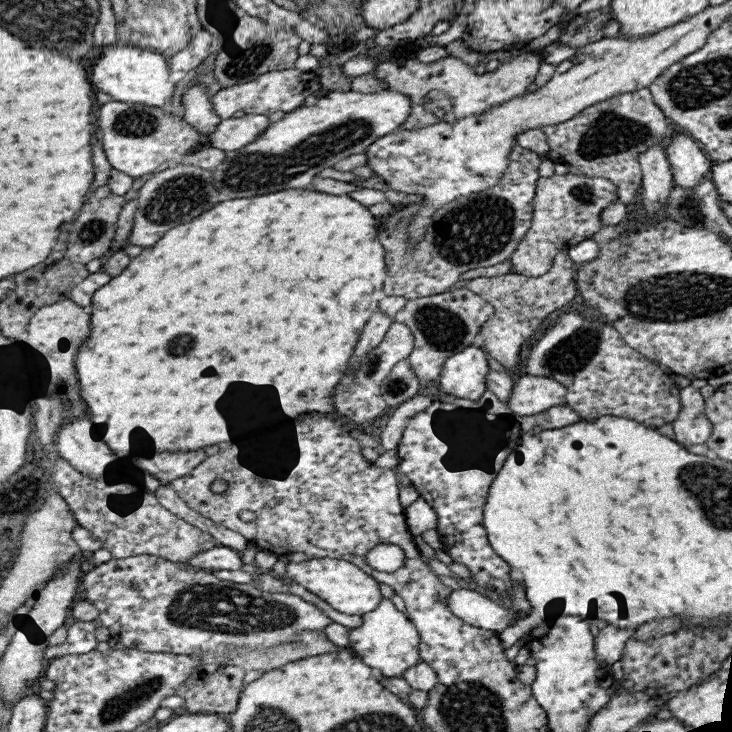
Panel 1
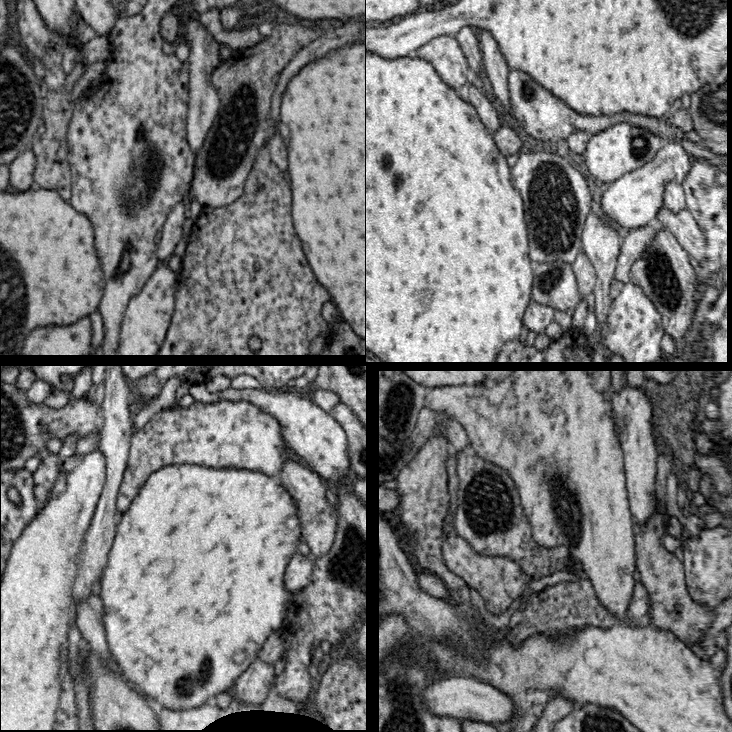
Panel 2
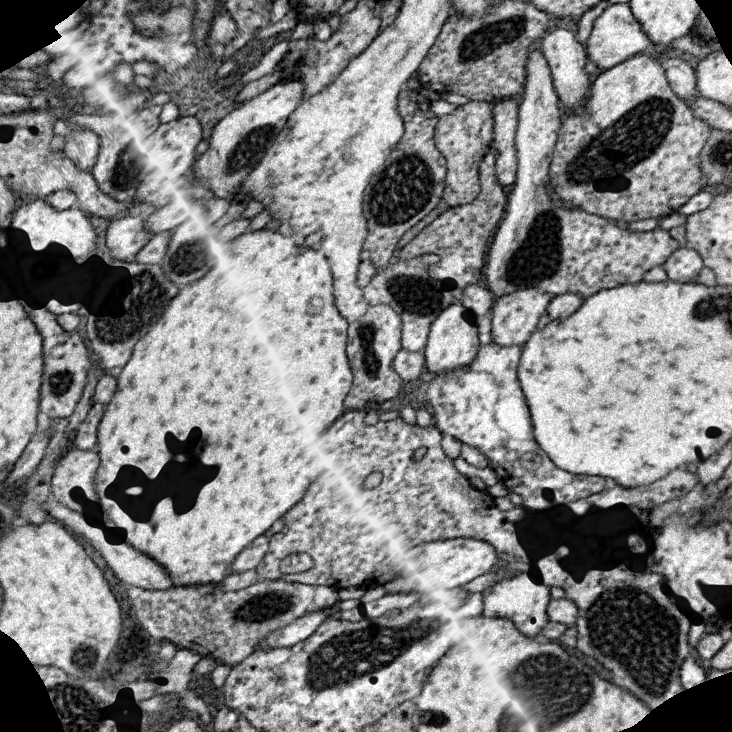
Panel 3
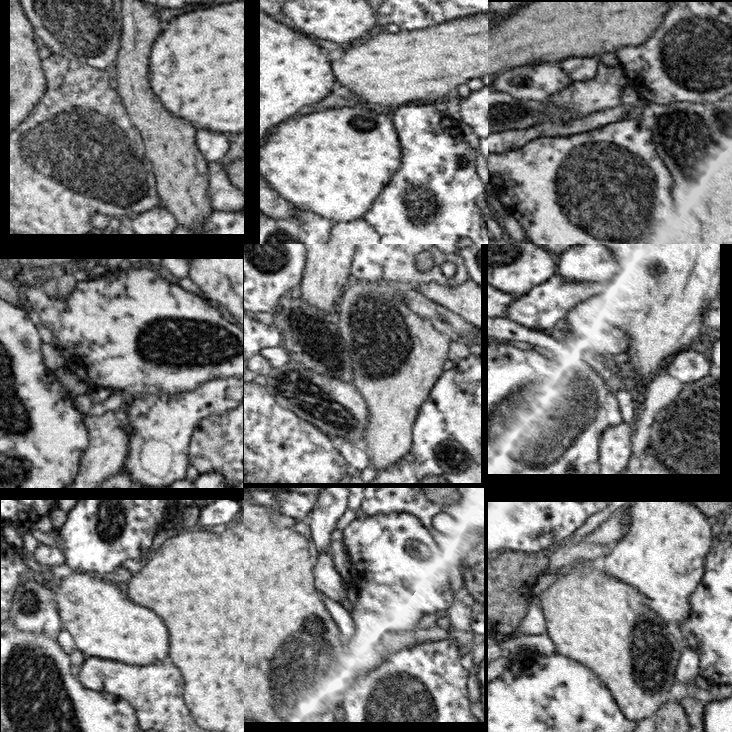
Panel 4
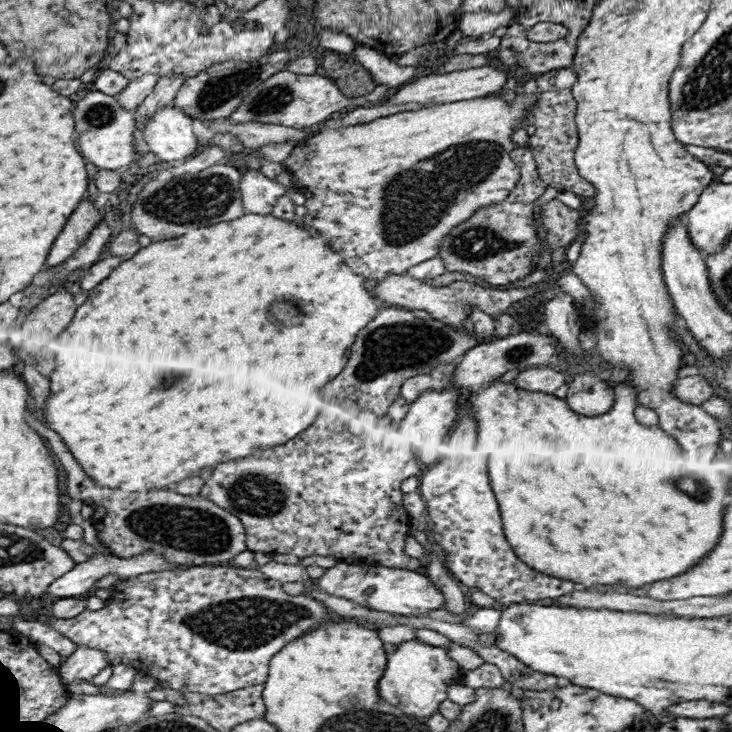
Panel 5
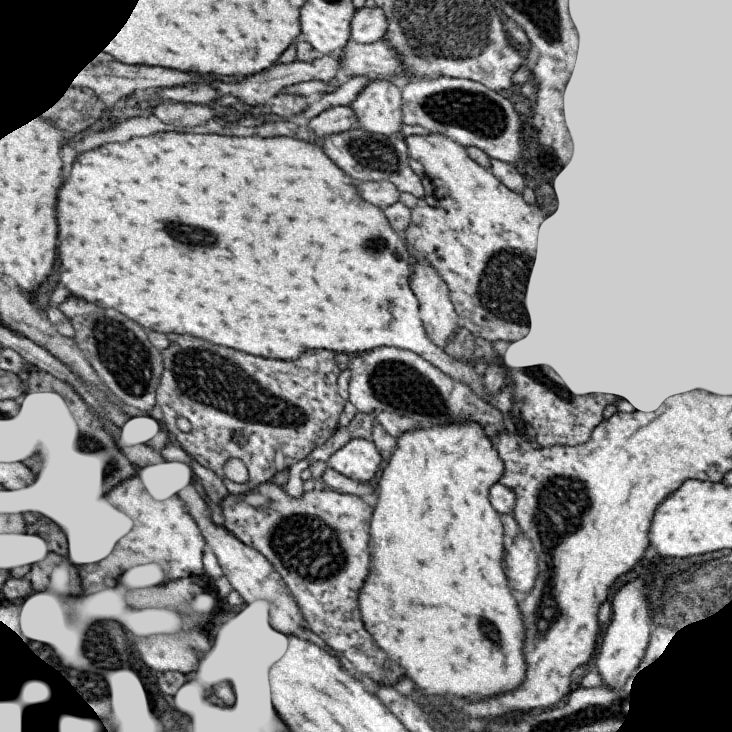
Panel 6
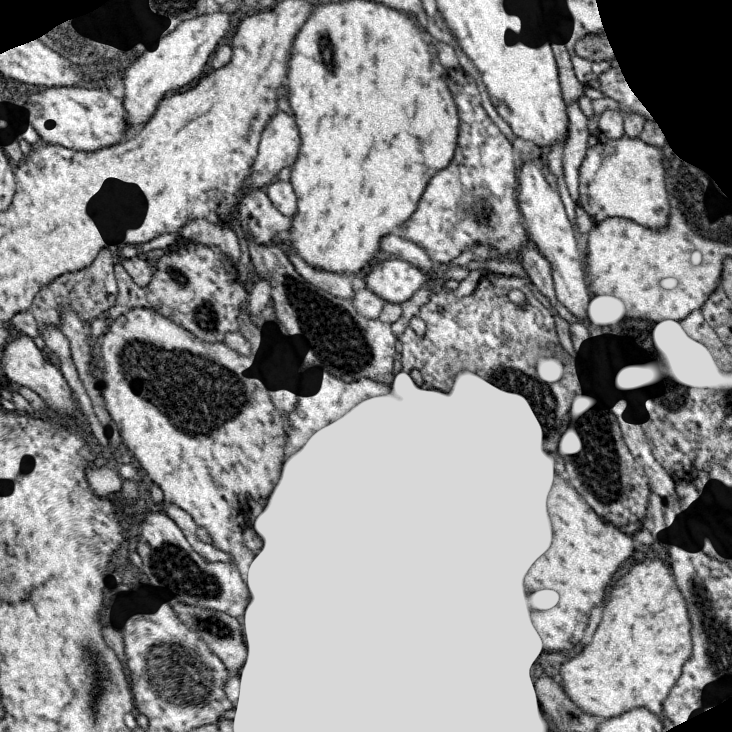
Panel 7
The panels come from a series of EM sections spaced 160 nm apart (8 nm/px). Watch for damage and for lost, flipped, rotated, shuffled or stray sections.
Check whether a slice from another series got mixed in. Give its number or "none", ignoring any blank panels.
4

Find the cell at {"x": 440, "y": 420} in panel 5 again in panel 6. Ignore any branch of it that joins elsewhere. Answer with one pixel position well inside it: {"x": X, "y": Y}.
{"x": 358, "y": 459}

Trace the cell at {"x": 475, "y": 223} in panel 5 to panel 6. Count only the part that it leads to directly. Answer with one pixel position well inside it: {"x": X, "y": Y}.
{"x": 557, "y": 399}

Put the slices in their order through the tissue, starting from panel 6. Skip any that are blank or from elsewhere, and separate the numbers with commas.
6, 7, 5, 2, 3, 1

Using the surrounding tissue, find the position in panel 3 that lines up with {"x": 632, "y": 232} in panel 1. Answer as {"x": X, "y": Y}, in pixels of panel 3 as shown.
{"x": 536, "y": 118}

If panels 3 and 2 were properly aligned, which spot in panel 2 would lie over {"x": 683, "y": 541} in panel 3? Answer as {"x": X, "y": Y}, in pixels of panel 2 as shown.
{"x": 32, "y": 522}

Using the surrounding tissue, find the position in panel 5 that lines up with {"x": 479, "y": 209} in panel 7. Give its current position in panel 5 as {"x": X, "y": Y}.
{"x": 457, "y": 541}

